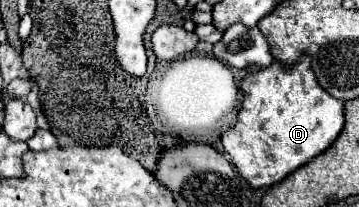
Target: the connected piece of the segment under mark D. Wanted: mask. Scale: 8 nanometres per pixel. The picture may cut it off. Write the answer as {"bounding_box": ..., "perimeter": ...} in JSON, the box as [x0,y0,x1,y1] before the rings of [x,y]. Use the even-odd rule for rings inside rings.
{"bounding_box":[221,57,343,189],"perimeter":[[[301,57],[293,69],[285,69],[275,61],[253,77],[245,77],[239,89],[243,91],[243,107],[237,123],[221,135],[221,145],[251,189],[283,181],[289,173],[331,147],[343,129],[343,103],[321,89],[311,71],[309,57]]]}

